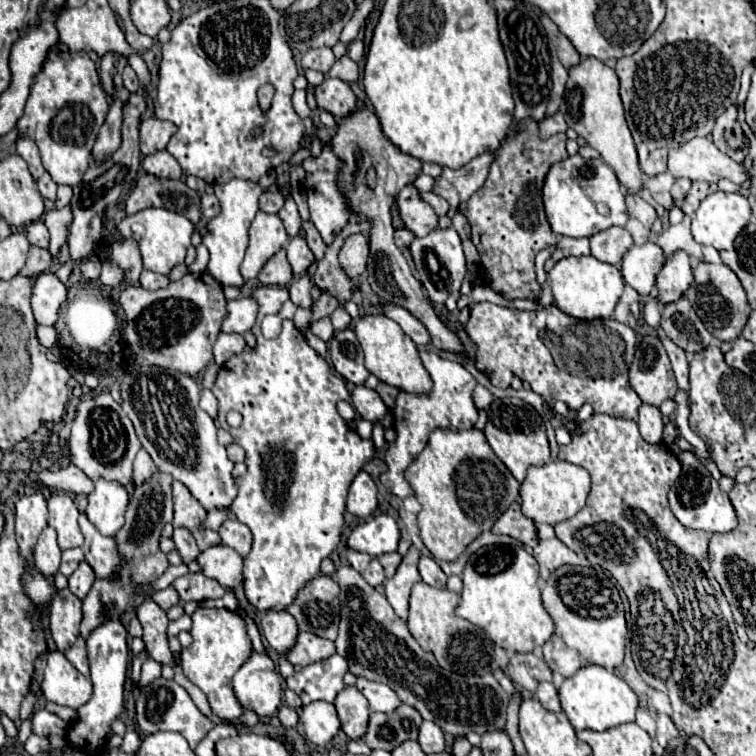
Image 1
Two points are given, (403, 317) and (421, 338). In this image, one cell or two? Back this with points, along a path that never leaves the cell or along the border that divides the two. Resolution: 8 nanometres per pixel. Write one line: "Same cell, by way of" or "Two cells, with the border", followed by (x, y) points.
Same cell, by way of (424, 335)

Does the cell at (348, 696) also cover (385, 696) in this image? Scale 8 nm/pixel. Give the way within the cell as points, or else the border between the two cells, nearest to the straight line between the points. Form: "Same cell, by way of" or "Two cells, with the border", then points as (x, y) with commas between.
Two cells, with the border (355, 685), (356, 688), (360, 690), (360, 692), (362, 692), (362, 694), (364, 694), (364, 696), (368, 699), (369, 709), (371, 710), (371, 713)

